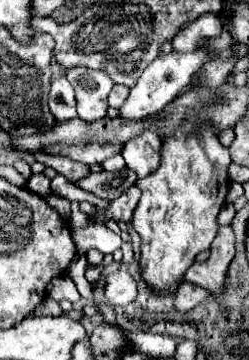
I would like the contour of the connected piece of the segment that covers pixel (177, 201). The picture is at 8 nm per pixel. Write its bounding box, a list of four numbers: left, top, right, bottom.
[131,119,229,295]

